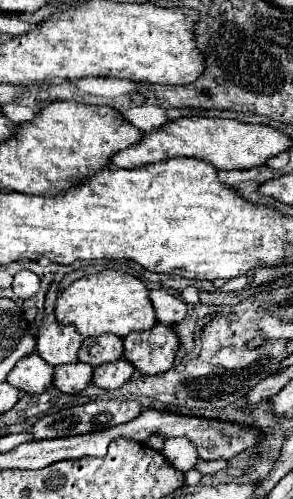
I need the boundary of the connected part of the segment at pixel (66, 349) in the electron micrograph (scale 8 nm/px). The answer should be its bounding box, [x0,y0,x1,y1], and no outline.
[38,321,84,365]

